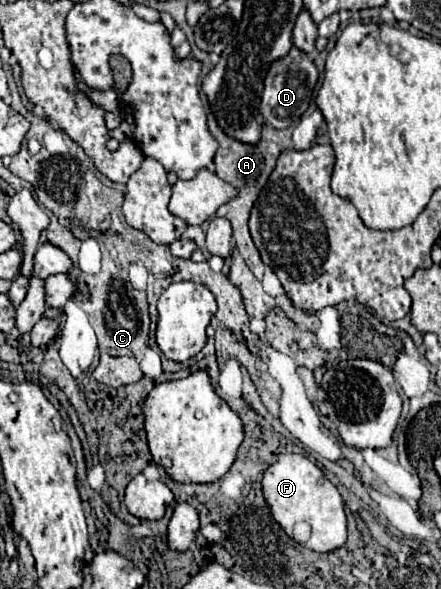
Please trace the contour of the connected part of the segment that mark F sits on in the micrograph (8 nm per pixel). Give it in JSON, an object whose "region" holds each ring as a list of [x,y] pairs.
{"region":[[[282,453],[278,461],[264,471],[262,493],[272,511],[272,517],[280,523],[288,537],[298,521],[312,525],[312,535],[308,539],[308,549],[312,551],[334,551],[346,543],[346,515],[344,501],[338,489],[324,477],[324,473],[304,455]]]}

